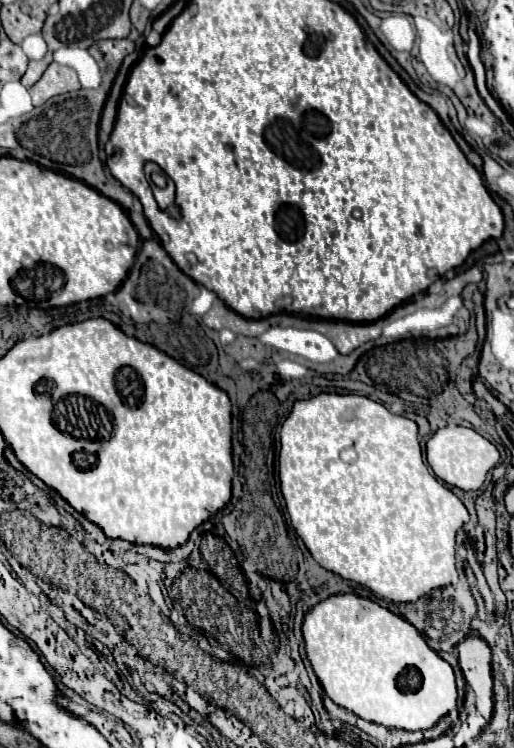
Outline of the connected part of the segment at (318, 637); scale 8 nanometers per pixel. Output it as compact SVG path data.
M339 593L319 601L303 619L303 637L307 657L325 693L341 707L353 711L365 721L393 727L393 729L429 729L441 717L455 711L457 717L457 689L451 665L433 651L419 631L403 617L391 613L379 603L353 595Z

